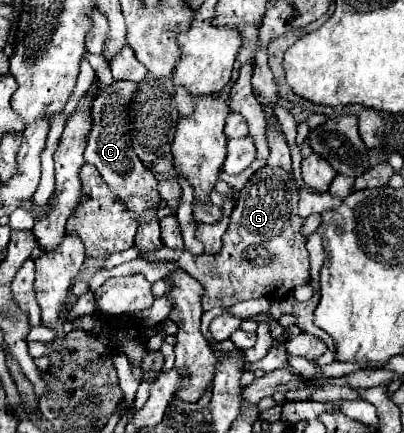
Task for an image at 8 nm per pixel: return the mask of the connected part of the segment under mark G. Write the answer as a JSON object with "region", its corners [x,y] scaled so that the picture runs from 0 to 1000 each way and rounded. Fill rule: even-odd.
{"region":[[[693,388],[639,393],[594,439],[584,476],[569,494],[569,517],[554,568],[540,587],[475,591],[470,582],[441,582],[396,568],[381,582],[361,582],[356,600],[441,600],[455,628],[485,642],[505,661],[500,711],[525,716],[530,707],[569,707],[594,693],[663,688],[698,693],[733,661],[767,651],[767,605],[757,577],[757,550],[743,540],[748,503],[738,499],[738,443],[728,416]]]}

